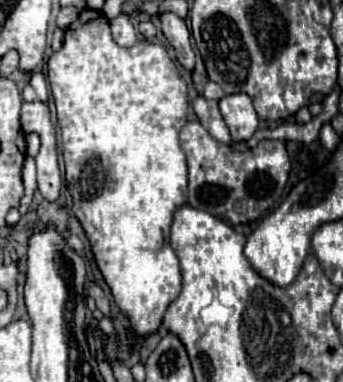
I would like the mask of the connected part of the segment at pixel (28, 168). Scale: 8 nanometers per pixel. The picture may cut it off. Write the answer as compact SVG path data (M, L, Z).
M28 155L26 156L22 167L22 179L25 188L25 195L20 202L19 211L21 216L24 216L28 213L34 192L37 188L35 160Z

